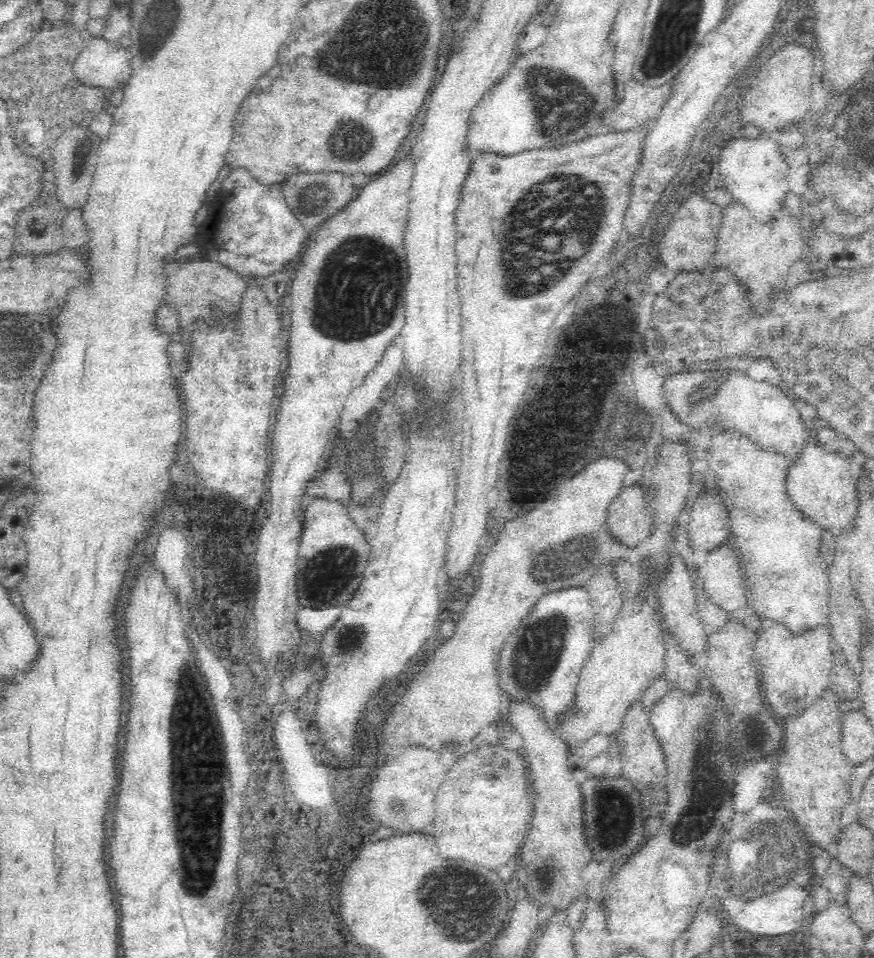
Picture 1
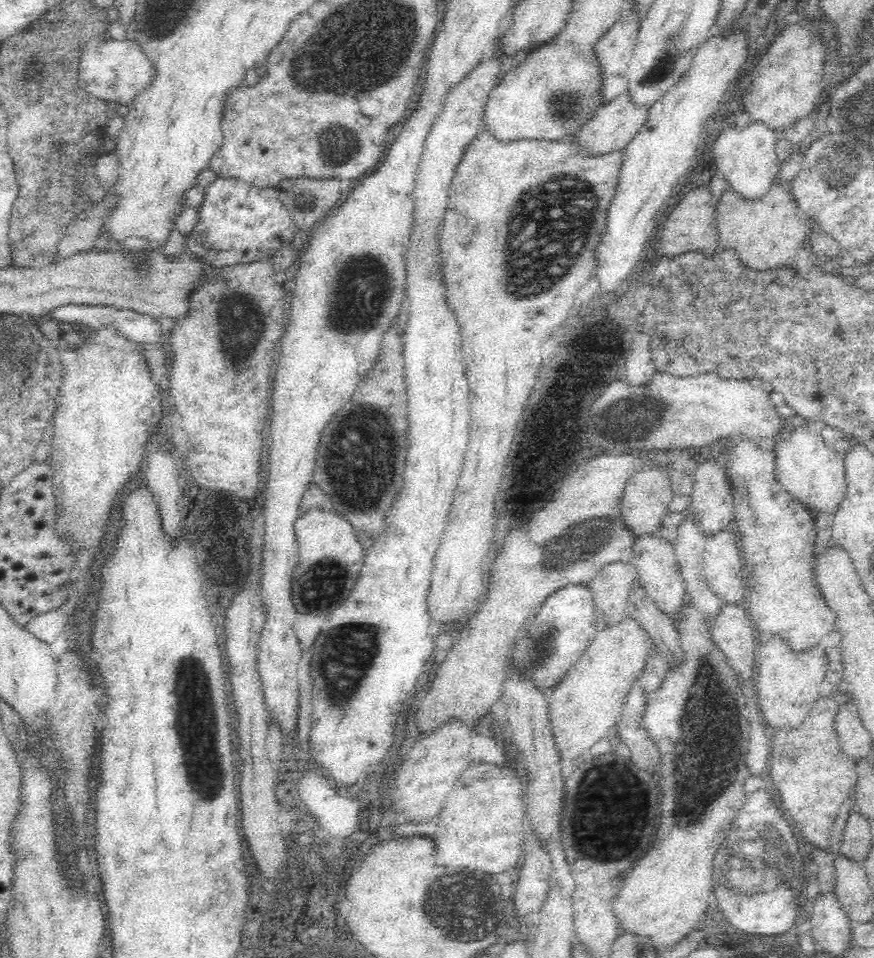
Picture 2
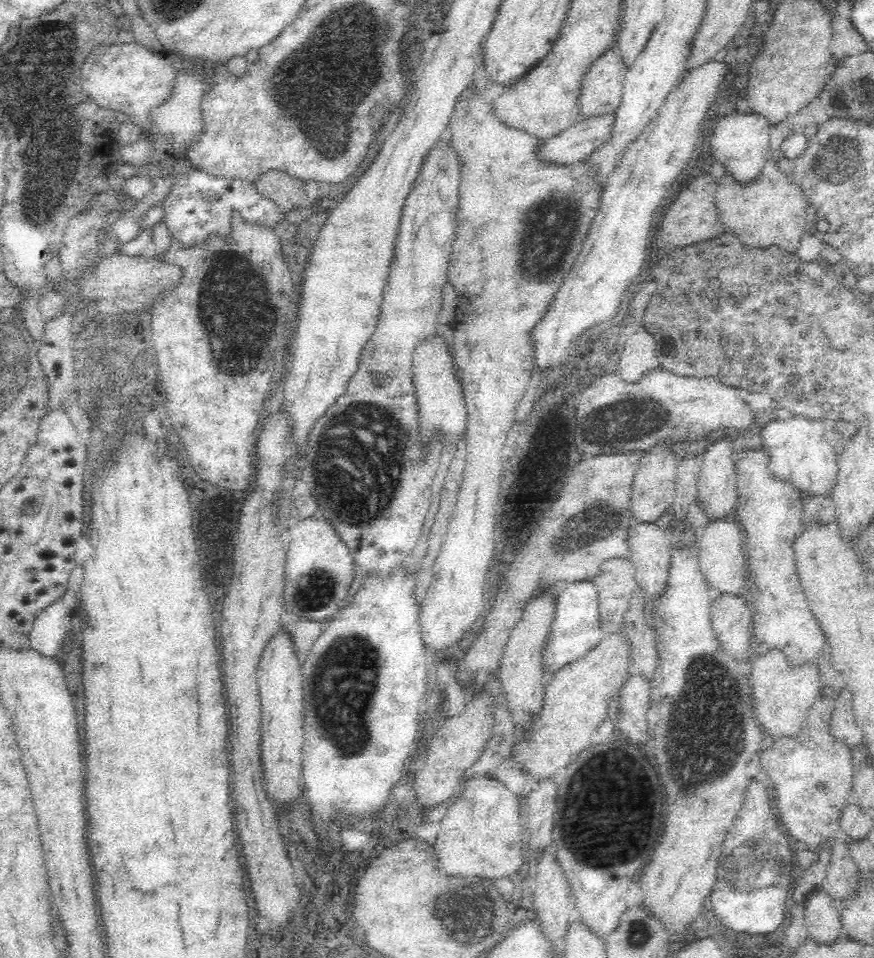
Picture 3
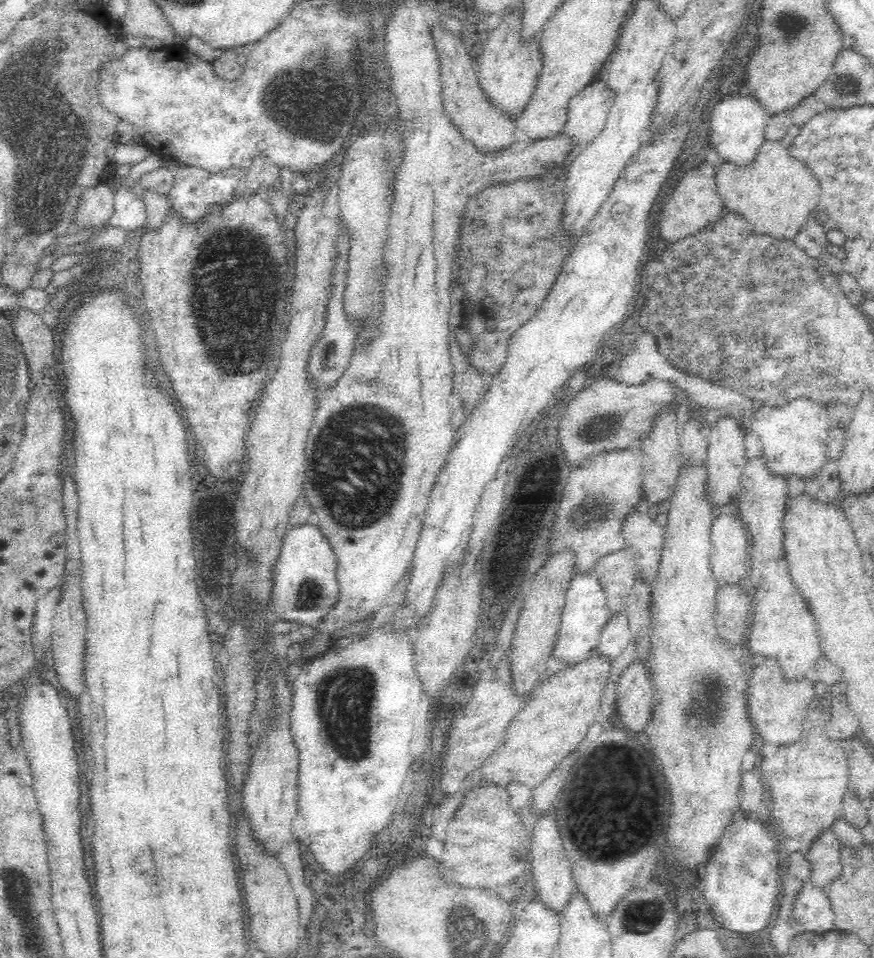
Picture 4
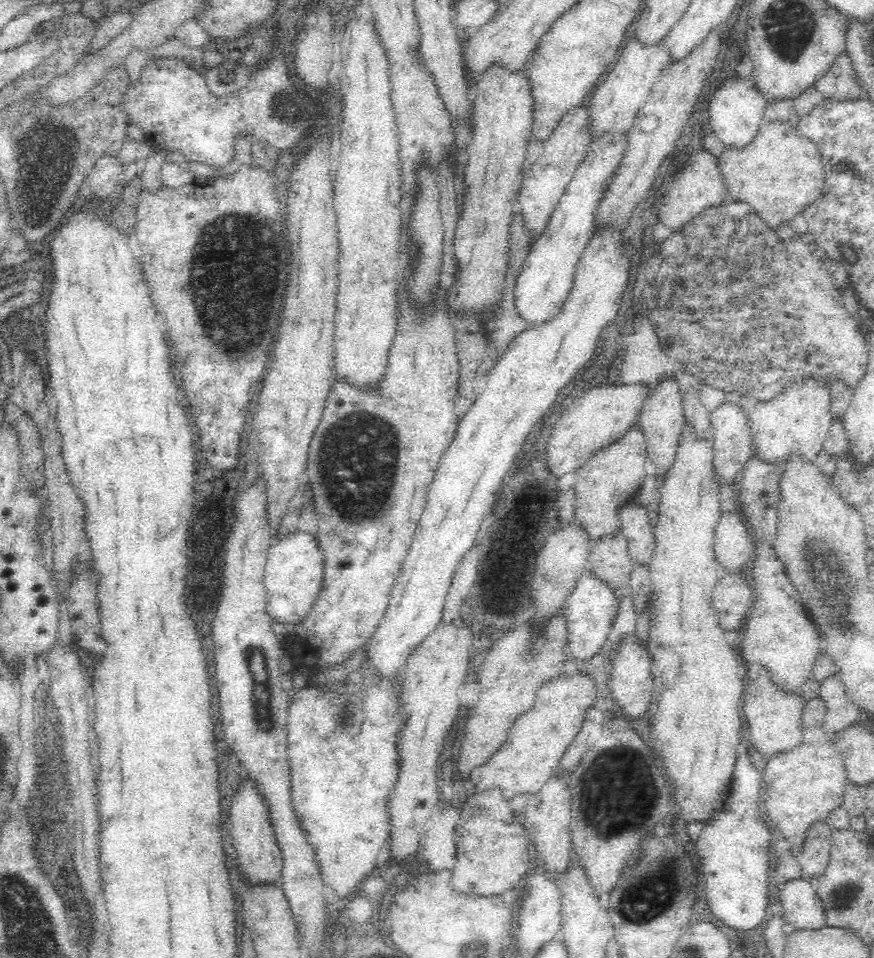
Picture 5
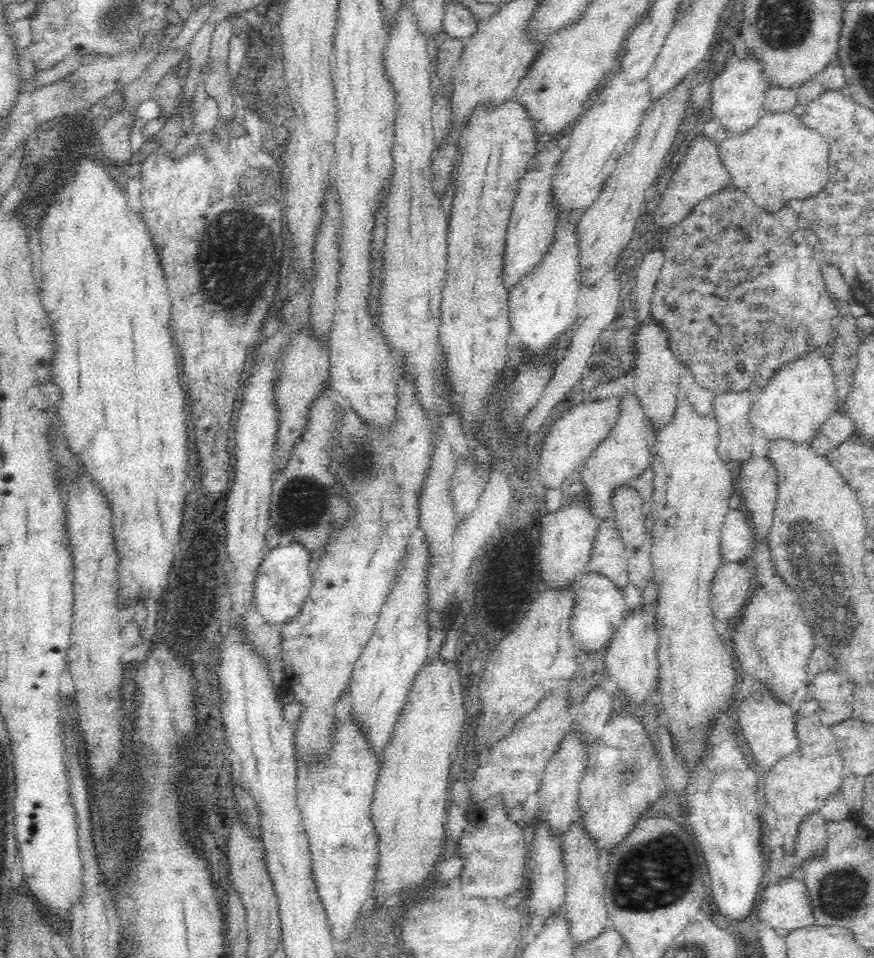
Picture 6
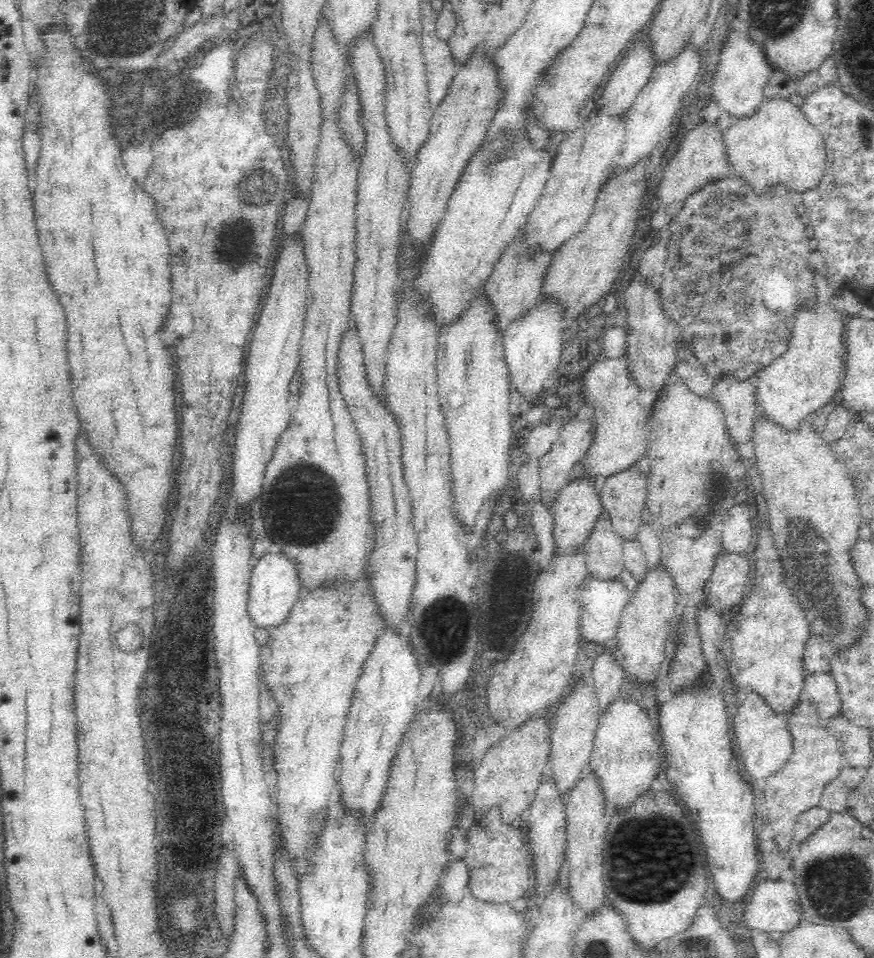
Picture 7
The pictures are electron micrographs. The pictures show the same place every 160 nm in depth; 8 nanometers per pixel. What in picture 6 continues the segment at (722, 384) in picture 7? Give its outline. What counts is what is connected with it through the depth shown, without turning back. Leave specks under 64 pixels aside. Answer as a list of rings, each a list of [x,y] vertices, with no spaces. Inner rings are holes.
[[[750,391],[740,394],[716,394],[713,402],[712,416],[718,425],[718,458],[728,462],[744,462],[751,457],[748,408],[750,408]]]

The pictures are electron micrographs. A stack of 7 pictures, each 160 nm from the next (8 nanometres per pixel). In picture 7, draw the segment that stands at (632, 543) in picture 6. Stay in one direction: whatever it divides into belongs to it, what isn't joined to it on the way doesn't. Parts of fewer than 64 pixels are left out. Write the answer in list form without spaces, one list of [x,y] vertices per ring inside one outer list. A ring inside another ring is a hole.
[[[627,470],[607,478],[601,490],[603,511],[609,514],[617,535],[634,541],[645,508],[647,479],[638,470]]]

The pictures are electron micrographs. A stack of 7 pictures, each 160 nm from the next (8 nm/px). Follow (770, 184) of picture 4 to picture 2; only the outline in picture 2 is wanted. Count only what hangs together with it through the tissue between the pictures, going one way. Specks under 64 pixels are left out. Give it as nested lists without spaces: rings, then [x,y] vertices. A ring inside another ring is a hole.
[[[779,184],[771,188],[771,192],[760,201],[745,201],[727,188],[718,198],[716,209],[717,220],[717,252],[728,250],[736,254],[742,266],[764,272],[778,268],[794,268],[796,252],[802,248],[806,240],[806,226],[798,210],[798,204]]]

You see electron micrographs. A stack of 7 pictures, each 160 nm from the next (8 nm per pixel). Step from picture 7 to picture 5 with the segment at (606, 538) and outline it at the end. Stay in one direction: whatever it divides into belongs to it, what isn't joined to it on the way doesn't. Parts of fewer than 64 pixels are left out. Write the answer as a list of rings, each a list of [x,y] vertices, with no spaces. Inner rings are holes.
[[[619,534],[608,541],[600,541],[590,548],[587,566],[592,566],[597,578],[604,580],[614,596],[620,600],[630,594],[630,574],[635,565],[629,557],[628,541]]]

